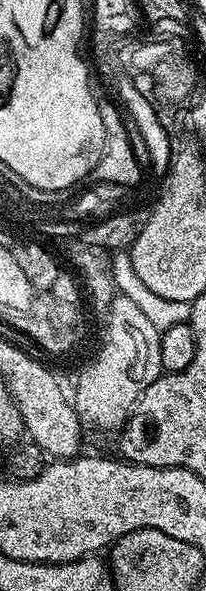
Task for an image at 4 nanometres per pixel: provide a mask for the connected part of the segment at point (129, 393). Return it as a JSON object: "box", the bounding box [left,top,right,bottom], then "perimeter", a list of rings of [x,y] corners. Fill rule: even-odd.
{"box":[72,294,163,430],"perimeter":[[[121,294],[115,295],[105,316],[106,329],[102,332],[102,345],[94,361],[83,366],[74,392],[72,388],[72,403],[87,425],[118,430],[129,420],[144,390],[148,390],[148,386],[152,386],[152,382],[163,375],[160,330],[152,326],[148,318],[144,318],[132,298]]]}

